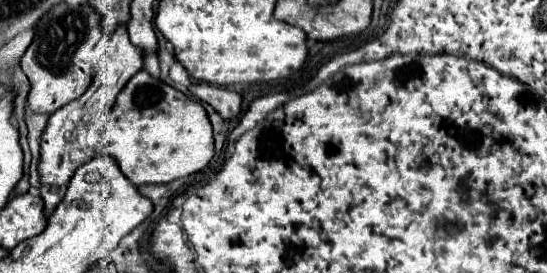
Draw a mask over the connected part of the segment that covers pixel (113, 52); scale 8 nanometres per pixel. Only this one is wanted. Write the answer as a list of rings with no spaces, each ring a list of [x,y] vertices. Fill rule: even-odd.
[[[117,29],[113,37],[107,41],[107,51],[99,59],[99,65],[95,67],[95,77],[91,87],[79,97],[77,101],[65,105],[57,113],[49,117],[49,123],[41,135],[41,159],[39,159],[39,177],[41,177],[41,197],[45,201],[45,215],[49,215],[59,201],[65,197],[65,189],[69,185],[69,179],[73,177],[75,169],[93,159],[93,149],[83,147],[79,143],[79,129],[87,125],[89,119],[93,119],[99,113],[107,113],[115,105],[117,93],[127,85],[127,81],[143,69],[143,55],[127,37],[127,29]]]

